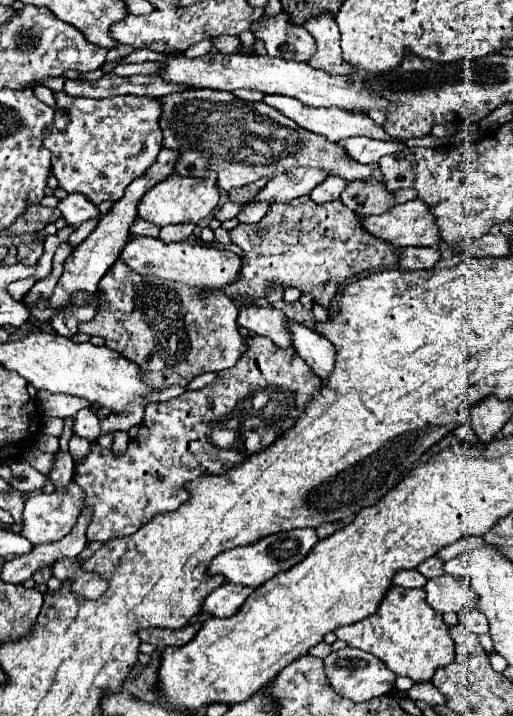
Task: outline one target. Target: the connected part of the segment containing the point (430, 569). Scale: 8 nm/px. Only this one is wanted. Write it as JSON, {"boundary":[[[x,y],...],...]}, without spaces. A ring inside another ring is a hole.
{"boundary":[[[430,557],[430,559],[426,559],[424,563],[420,563],[416,569],[418,569],[424,577],[432,579],[432,577],[438,577],[440,573],[444,573],[442,565],[444,565],[444,561],[442,561],[440,557]]]}

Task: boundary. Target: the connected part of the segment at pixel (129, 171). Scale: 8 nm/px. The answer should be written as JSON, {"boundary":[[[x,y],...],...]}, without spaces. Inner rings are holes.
{"boundary":[[[64,91],[54,93],[56,109],[54,123],[48,133],[44,133],[44,147],[52,151],[52,173],[58,179],[58,187],[66,193],[82,193],[94,205],[102,201],[118,201],[124,195],[124,189],[140,177],[158,157],[162,149],[162,129],[160,115],[162,103],[154,97],[106,97],[106,99],[86,99],[70,97]]]}

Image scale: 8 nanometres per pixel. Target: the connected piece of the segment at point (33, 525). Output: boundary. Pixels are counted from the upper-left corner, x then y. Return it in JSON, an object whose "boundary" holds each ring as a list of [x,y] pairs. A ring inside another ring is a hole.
{"boundary":[[[70,481],[66,487],[62,489],[56,489],[54,493],[40,493],[40,495],[34,495],[26,501],[26,507],[24,507],[24,529],[22,529],[22,535],[32,543],[32,545],[42,545],[42,543],[54,543],[58,539],[62,539],[64,535],[68,535],[72,531],[72,527],[76,525],[76,519],[82,511],[82,505],[84,505],[84,491],[80,489],[78,483]]]}

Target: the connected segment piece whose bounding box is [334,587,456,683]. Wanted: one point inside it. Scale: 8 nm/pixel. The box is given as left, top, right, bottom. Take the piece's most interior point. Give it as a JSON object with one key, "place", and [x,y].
{"place":[413,641]}

